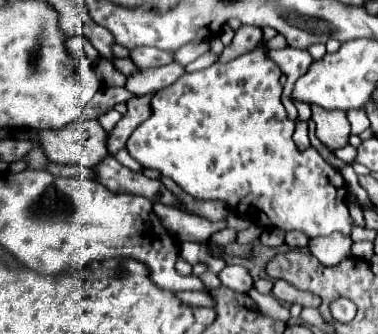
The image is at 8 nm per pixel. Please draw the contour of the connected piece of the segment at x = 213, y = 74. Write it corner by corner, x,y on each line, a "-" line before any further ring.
242,25
217,63
195,73
185,73
171,87
157,91
151,99
151,117
131,133
127,149
131,157
135,157
143,167
157,169
161,175
171,177
185,193
193,195
195,199
221,199
229,205
231,211
247,213
247,217
255,223
263,221
267,227
303,231
307,237
331,233
351,235
353,219
347,209
347,185
341,173
333,169
313,147
305,151
295,149
291,139
295,125
287,117
287,111
281,103
281,69
271,59
267,59
265,49
259,43
262,36
261,28

